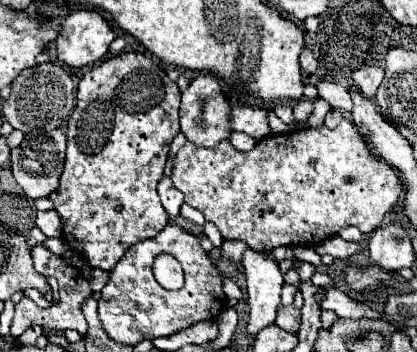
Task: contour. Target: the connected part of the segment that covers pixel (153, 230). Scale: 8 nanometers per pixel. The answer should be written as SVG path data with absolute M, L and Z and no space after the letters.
M120 53L116 55L112 61L104 61L102 65L96 65L92 67L78 83L78 95L76 95L76 109L72 111L70 119L68 119L68 131L66 131L66 163L64 163L64 173L60 177L60 187L58 191L54 191L50 195L50 201L56 205L56 211L62 219L62 233L64 233L64 239L68 243L68 247L72 251L76 251L82 259L88 261L88 265L92 267L98 267L98 269L104 269L104 271L112 271L114 265L122 259L122 255L126 253L126 249L130 249L130 245L138 243L138 241L144 241L144 239L154 239L166 225L168 225L168 213L166 209L162 207L160 199L158 199L158 193L156 193L156 185L158 181L162 179L162 171L164 171L164 163L168 159L168 151L170 151L170 143L172 139L176 137L176 133L180 131L180 125L178 125L178 107L180 107L180 91L178 91L178 85L174 81L168 79L166 71L154 63L152 59L148 59L146 55L142 53Z

